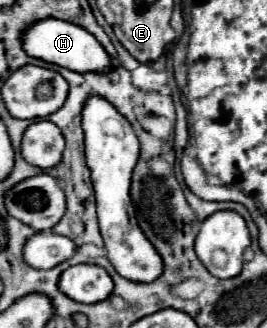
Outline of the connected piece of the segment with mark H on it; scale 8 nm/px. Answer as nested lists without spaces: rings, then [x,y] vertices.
[[[41,19],[35,21],[33,25],[29,25],[29,29],[25,29],[25,33],[21,35],[23,41],[23,49],[27,55],[43,59],[47,63],[71,69],[71,71],[97,71],[97,73],[109,73],[113,69],[111,65],[111,57],[105,53],[105,49],[99,45],[99,41],[85,31],[83,27],[69,23],[69,21],[61,21],[61,19]]]

